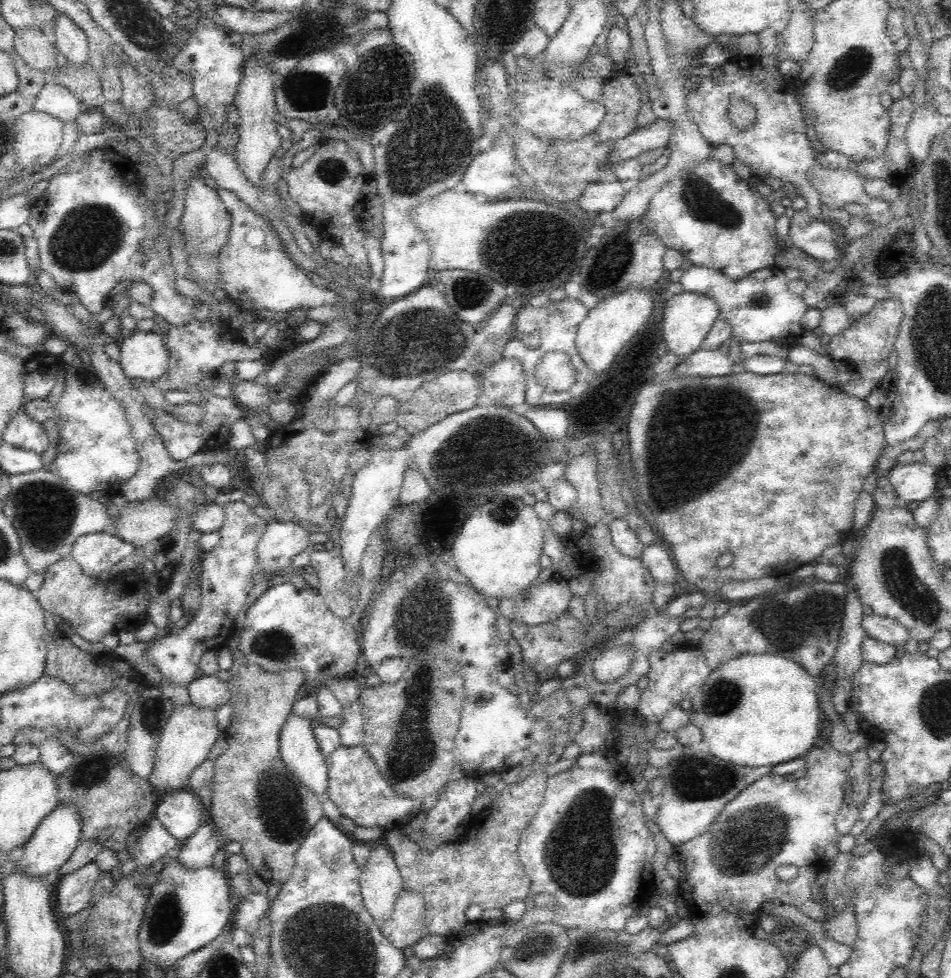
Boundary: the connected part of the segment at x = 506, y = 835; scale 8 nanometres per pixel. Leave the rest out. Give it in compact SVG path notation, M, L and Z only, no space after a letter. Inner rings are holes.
M535 770L525 780L508 784L502 792L493 793L492 802L482 810L477 818L471 820L466 830L458 836L458 840L440 843L436 850L428 854L418 851L417 843L402 833L400 828L384 831L382 840L390 847L394 855L403 880L403 888L417 890L424 895L425 923L430 934L449 938L457 933L467 923L466 910L472 904L478 904L482 909L504 908L514 900L525 900L531 887L531 880L522 867L517 846L520 844L522 831L530 824L530 820L537 814L543 802L548 778L544 771Z

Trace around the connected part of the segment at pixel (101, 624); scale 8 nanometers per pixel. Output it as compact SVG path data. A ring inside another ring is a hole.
M70 554L49 566L42 575L43 584L32 595L46 612L63 618L88 642L100 642L106 634L118 635L121 630L135 630L147 618L151 601L146 590L147 579L137 569L126 569L109 581L101 581L84 574Z

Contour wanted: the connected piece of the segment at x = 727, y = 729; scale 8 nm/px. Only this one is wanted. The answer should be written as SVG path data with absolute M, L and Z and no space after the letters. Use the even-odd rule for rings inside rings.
M746 653L727 660L709 674L709 677L703 682L701 691L692 698L689 711L690 721L702 731L703 747L718 759L736 762L742 766L776 766L780 762L788 762L799 757L808 758L809 753L814 748L814 742L819 737L820 723L824 720L822 711L818 707L820 706L819 693L816 690L818 690L818 684L816 684L815 676L810 676L810 673L806 672L802 665L792 662L792 660L786 660L786 657L774 656L774 654L770 656L770 654L751 655Z

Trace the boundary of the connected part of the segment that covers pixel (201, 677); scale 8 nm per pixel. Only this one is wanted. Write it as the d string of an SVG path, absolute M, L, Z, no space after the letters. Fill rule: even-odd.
M199 674L191 683L187 684L191 703L200 708L215 711L223 704L231 702L231 694L226 681L218 676Z

